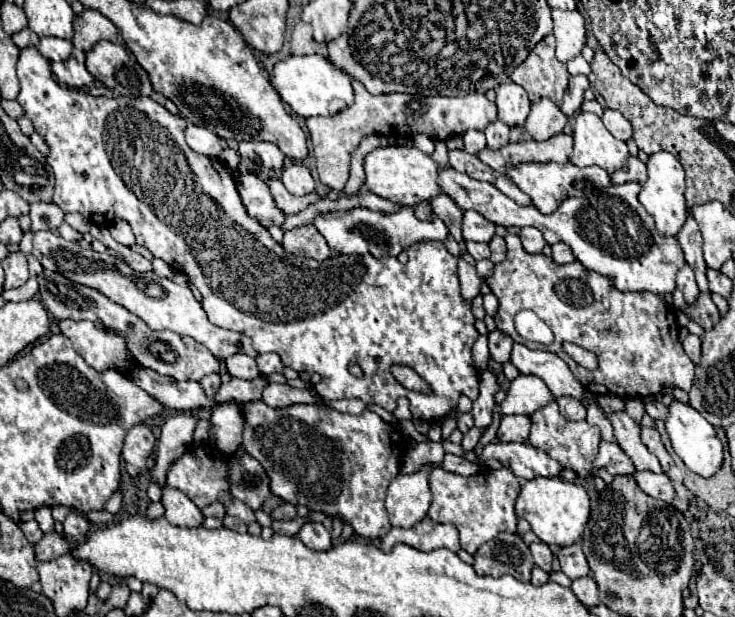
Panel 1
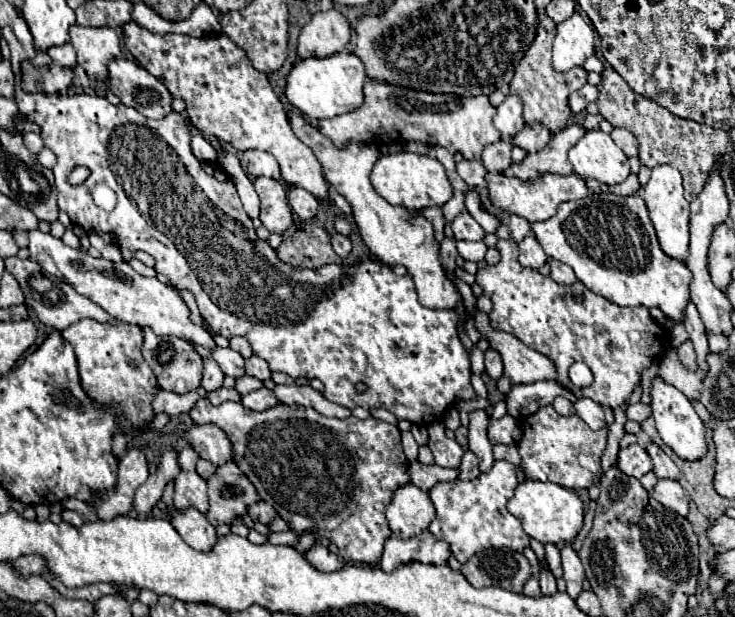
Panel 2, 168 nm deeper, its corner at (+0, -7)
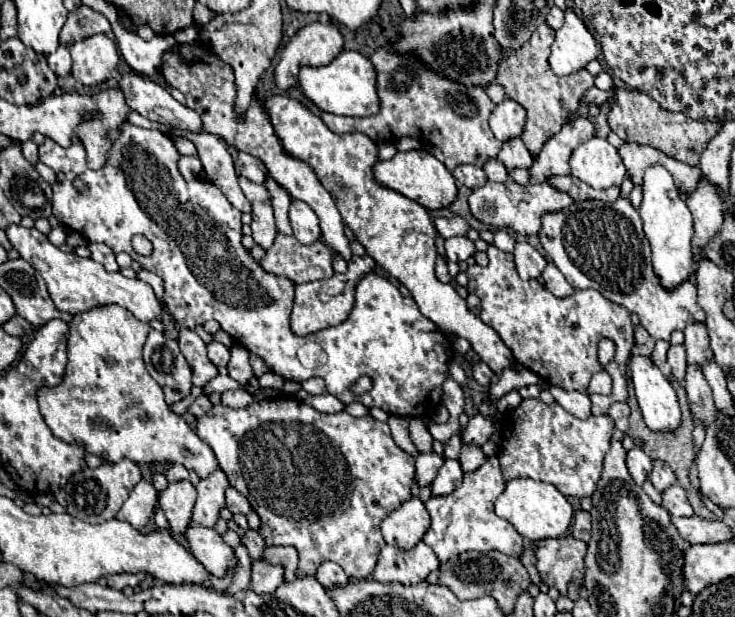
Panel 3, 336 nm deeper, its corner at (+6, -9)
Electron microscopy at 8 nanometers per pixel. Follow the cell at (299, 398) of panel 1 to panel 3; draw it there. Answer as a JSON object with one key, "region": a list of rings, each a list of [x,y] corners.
{"region":[[[223,391],[221,403],[227,407],[245,407],[253,403],[253,395],[249,395],[247,391]]]}

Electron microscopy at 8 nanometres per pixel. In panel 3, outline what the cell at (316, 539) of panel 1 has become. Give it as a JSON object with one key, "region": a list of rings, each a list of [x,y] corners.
{"region":[[[323,563],[319,569],[317,569],[317,581],[325,587],[325,589],[333,589],[333,587],[341,587],[341,585],[347,585],[349,583],[349,577],[345,575],[345,571],[337,565],[337,563]]]}

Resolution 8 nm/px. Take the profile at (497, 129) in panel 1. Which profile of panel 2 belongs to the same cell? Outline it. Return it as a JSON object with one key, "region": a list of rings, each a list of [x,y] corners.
{"region":[[[501,137],[483,149],[483,165],[491,173],[501,173],[511,165],[511,139]]]}

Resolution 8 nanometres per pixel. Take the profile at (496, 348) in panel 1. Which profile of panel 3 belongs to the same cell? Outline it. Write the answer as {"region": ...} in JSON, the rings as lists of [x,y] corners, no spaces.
{"region":[[[475,363],[475,365],[473,365],[473,379],[475,379],[479,385],[489,387],[489,385],[491,385],[491,375],[493,375],[493,371],[491,371],[485,363]]]}

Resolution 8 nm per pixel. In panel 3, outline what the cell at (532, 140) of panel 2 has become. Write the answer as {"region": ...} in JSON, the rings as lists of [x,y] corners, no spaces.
{"region":[[[519,137],[505,141],[495,159],[497,159],[499,163],[503,163],[507,171],[517,169],[517,167],[529,169],[529,167],[533,165],[533,157],[529,155],[529,151],[525,149],[525,145],[523,145],[523,141],[521,141]]]}

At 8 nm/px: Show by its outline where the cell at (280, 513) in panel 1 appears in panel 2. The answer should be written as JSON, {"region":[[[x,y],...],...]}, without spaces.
{"region":[[[259,501],[259,503],[255,503],[255,507],[249,507],[249,517],[253,521],[261,521],[261,523],[269,525],[277,517],[277,511],[271,505],[267,505],[265,501]]]}

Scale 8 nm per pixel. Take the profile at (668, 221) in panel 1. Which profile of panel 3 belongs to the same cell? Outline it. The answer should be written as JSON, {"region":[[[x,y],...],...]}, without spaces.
{"region":[[[653,165],[645,171],[643,181],[643,203],[639,209],[643,219],[643,231],[651,245],[651,263],[653,271],[659,277],[659,283],[665,289],[673,289],[687,281],[693,275],[693,253],[691,253],[691,239],[693,239],[693,217],[687,209],[685,201],[681,201],[673,177],[661,165]]]}

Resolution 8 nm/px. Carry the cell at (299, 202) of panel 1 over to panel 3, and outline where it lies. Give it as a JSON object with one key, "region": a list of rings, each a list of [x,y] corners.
{"region":[[[239,177],[239,185],[243,189],[243,193],[251,193],[251,201],[253,201],[253,239],[257,245],[261,245],[263,249],[269,249],[269,245],[273,245],[273,239],[277,235],[277,227],[275,227],[275,219],[273,219],[273,207],[271,201],[267,197],[267,189],[265,185],[257,185],[251,183],[245,177]]]}

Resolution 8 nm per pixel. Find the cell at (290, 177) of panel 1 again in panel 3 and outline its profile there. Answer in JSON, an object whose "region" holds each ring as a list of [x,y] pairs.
{"region":[[[293,201],[289,209],[289,219],[293,225],[293,235],[301,245],[313,245],[315,241],[321,239],[319,219],[307,203]]]}

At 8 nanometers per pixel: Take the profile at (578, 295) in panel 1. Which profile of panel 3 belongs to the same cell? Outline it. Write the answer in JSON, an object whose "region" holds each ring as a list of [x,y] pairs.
{"region":[[[495,245],[487,249],[489,265],[479,267],[471,265],[467,269],[469,285],[467,291],[477,295],[483,303],[481,321],[497,331],[501,341],[511,349],[515,361],[525,369],[539,375],[549,385],[557,385],[561,389],[587,391],[587,385],[601,369],[597,359],[597,343],[601,337],[611,339],[615,343],[615,357],[605,365],[611,379],[613,391],[611,395],[589,395],[591,397],[591,413],[605,415],[609,405],[615,401],[627,401],[627,383],[625,383],[625,361],[633,349],[633,325],[631,313],[605,299],[595,289],[575,291],[569,297],[555,297],[545,285],[537,279],[521,281],[513,263],[513,255],[499,251]]]}

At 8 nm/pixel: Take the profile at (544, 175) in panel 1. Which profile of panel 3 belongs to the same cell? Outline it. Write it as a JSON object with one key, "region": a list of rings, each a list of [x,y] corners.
{"region":[[[511,177],[505,183],[493,183],[487,181],[483,187],[473,189],[469,195],[469,207],[471,215],[479,219],[485,225],[493,227],[507,227],[515,231],[517,235],[537,235],[541,229],[541,217],[545,213],[561,211],[569,207],[573,199],[567,193],[561,193],[553,189],[549,183],[533,183],[529,187],[519,187]]]}

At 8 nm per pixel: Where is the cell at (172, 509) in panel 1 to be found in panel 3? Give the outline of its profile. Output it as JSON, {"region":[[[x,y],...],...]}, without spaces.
{"region":[[[191,525],[185,533],[189,551],[195,559],[215,577],[223,577],[227,569],[237,569],[235,549],[229,547],[215,529],[207,529],[201,525]]]}

